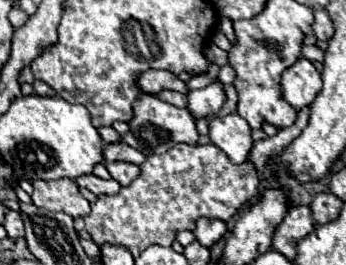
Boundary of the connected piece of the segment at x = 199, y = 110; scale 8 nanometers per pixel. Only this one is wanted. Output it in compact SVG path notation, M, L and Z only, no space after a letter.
M214 81L212 85L198 89L198 91L188 91L186 95L188 99L188 111L194 119L202 119L202 117L214 117L222 103L224 103L224 89L220 81Z

